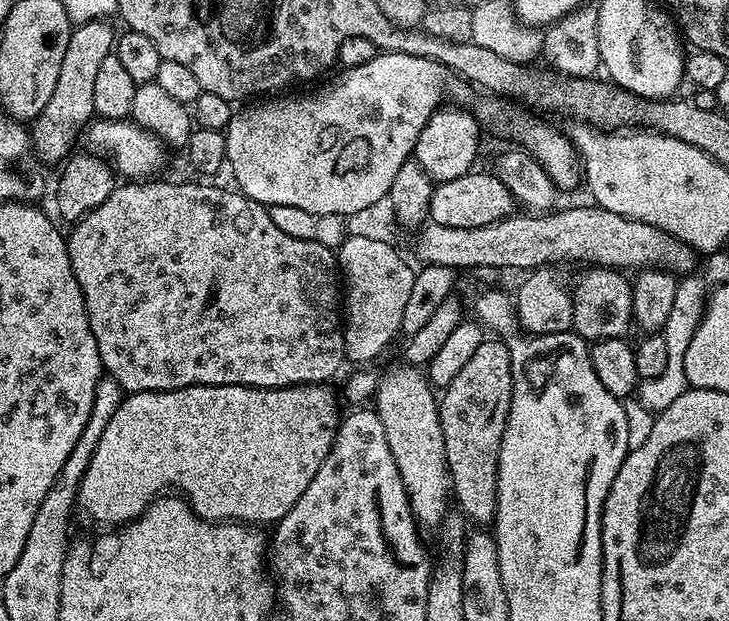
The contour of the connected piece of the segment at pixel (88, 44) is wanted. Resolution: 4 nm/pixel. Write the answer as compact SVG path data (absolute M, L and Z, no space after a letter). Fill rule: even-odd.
M91 20L73 27L66 55L62 57L62 66L58 66L58 82L54 85L54 94L50 94L50 102L46 102L30 128L32 146L41 161L63 161L73 151L72 143L75 142L76 135L79 132L81 135L85 125L96 116L94 81L98 65L114 52L114 32L112 36L110 25L108 20Z

